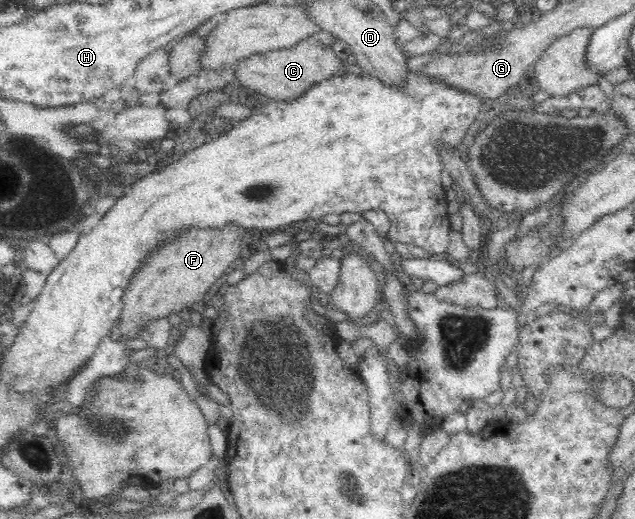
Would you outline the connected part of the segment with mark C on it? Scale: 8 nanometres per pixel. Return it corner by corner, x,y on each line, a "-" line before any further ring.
318,35
302,39
292,48
254,54
235,63
235,76
239,85
253,93
261,94
266,100
291,102
305,93
315,83
328,79
334,74
345,74
346,68
332,48
325,47

